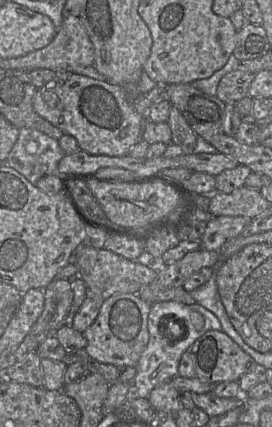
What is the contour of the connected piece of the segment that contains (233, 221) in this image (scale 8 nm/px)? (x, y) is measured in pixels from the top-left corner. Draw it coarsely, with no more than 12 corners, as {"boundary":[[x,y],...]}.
{"boundary":[[217,216],[207,222],[201,248],[219,251],[252,219]]}

